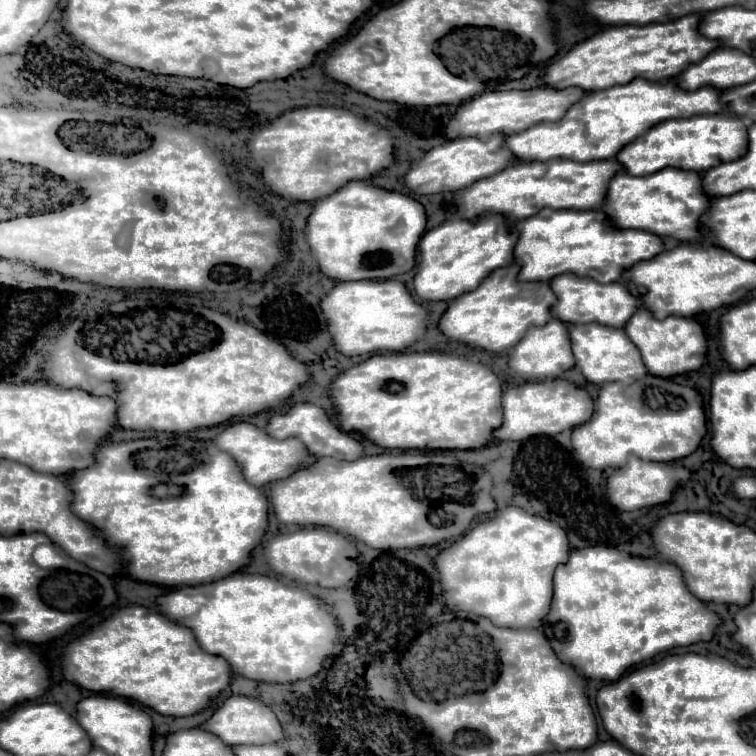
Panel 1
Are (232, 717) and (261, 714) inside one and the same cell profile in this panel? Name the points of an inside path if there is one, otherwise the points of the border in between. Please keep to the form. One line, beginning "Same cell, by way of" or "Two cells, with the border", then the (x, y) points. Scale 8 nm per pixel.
Same cell, by way of (246, 720)

